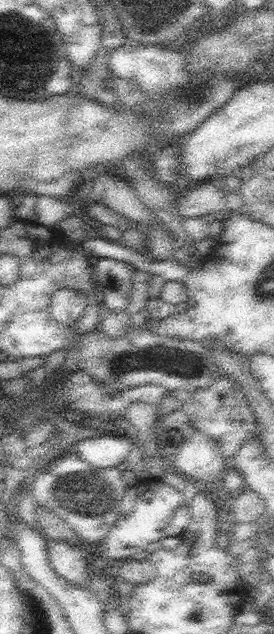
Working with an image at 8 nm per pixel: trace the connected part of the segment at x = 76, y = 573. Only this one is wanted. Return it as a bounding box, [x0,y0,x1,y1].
[46,540,89,587]

